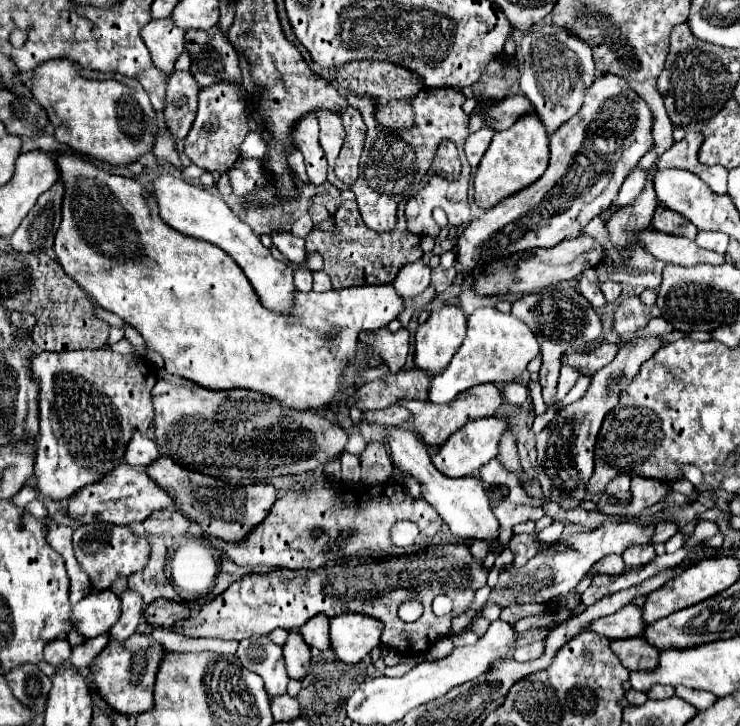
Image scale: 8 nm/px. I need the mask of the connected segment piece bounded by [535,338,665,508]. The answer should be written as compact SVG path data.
M659 338L627 340L627 344L617 352L613 362L595 372L587 394L581 400L561 408L557 416L537 434L535 470L541 482L541 490L551 502L559 504L561 508L581 506L585 498L585 486L593 474L593 448L601 422L607 416L607 412L611 412L611 408L617 406L619 392L627 388L627 384L637 376L641 364L649 360L659 350L659 346L665 346L665 342L661 342Z

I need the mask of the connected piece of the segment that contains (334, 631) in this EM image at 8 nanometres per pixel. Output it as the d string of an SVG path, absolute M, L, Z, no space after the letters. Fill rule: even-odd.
M343 612L331 618L331 646L339 660L347 664L361 662L375 646L383 632L383 622L359 612Z

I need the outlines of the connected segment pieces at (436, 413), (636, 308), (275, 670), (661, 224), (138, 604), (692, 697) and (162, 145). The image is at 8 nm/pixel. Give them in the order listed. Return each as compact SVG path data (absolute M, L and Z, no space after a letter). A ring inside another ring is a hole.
M487 384L487 386L473 386L471 390L459 394L455 402L449 402L445 406L435 406L433 402L419 402L419 400L403 400L399 404L411 410L415 430L421 434L423 442L429 446L441 446L453 432L463 428L467 422L487 418L487 416L497 416L503 408L503 394L495 384Z
M631 296L617 306L613 324L619 336L623 336L625 332L635 332L637 328L643 328L651 318L657 316L661 316L657 306L645 306L637 296Z
M269 636L243 640L237 648L237 656L247 670L263 678L269 698L275 698L287 692L289 676L283 664L283 650L281 646L271 642Z
M659 206L655 210L653 228L663 234L675 234L675 236L683 236L689 240L695 240L695 236L697 236L695 226L691 226L691 222L687 222L687 218L683 218L681 214L675 214L673 210L667 210L665 206Z
M123 588L121 590L121 602L123 602L123 614L119 622L111 628L109 640L127 640L129 636L135 634L139 620L143 616L143 598L135 590Z
M677 686L677 688L675 688L675 694L677 694L679 698L683 698L685 702L689 702L691 706L695 706L695 710L705 710L705 708L709 708L709 706L717 700L711 692L693 690L693 688L683 688L683 686Z
M159 136L159 138L157 138L155 148L153 148L153 154L155 154L159 160L167 160L167 162L171 162L173 166L182 170L179 154L177 154L177 150L173 148L173 144L171 144L171 140L169 140L167 136Z

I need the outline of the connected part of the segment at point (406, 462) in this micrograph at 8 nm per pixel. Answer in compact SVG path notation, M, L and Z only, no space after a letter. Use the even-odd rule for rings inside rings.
M389 426L385 430L385 442L389 446L391 452L391 460L395 464L397 470L403 470L405 474L411 474L419 480L421 484L421 496L437 510L437 514L443 518L443 522L447 524L451 536L457 542L463 544L471 544L473 540L483 540L487 542L489 550L499 556L501 548L499 548L499 520L495 518L491 506L489 506L489 498L487 498L487 490L483 486L483 482L475 476L463 476L463 478L447 478L445 474L439 474L439 470L433 466L427 446L421 442L419 434L407 428L397 428L397 426Z

